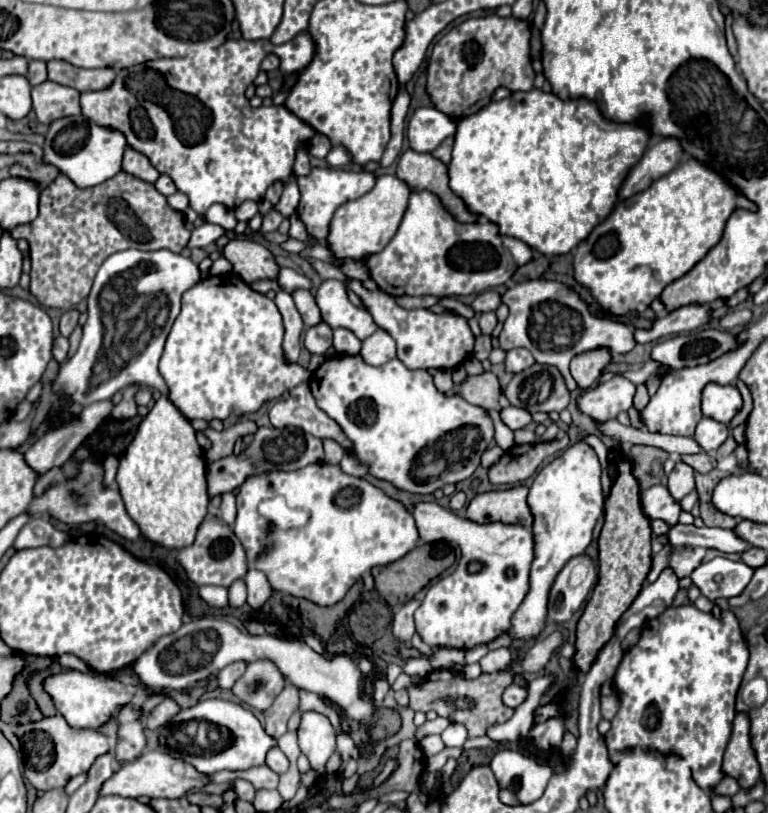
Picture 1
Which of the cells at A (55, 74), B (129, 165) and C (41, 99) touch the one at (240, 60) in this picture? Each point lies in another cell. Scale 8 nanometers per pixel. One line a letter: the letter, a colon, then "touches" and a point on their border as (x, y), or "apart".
A: touches (102, 88)
B: touches (146, 157)
C: touches (79, 103)

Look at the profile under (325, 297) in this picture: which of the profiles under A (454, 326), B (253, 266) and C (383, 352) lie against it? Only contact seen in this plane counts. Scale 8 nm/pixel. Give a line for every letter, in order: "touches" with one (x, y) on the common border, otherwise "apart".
A: touches (372, 317)
B: apart
C: touches (369, 335)

